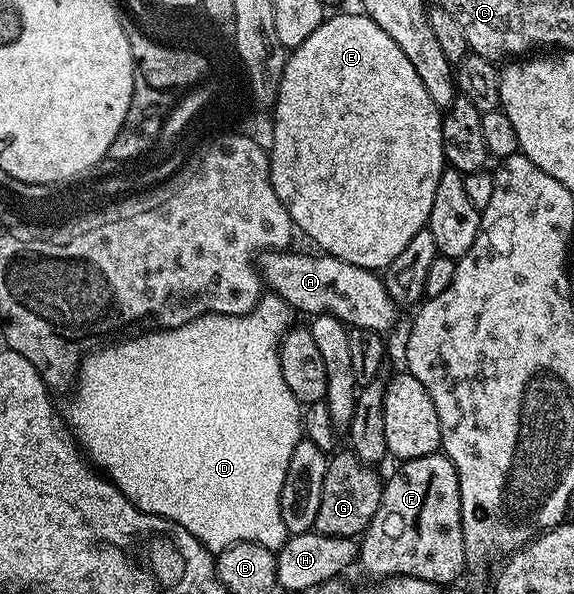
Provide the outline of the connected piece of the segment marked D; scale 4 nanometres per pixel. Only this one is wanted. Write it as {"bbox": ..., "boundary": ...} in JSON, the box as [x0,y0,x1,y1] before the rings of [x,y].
{"bbox":[64,294,304,554],"boundary":[[[266,294],[253,310],[243,316],[209,312],[207,316],[196,318],[184,326],[146,330],[103,346],[89,353],[82,361],[76,377],[76,387],[72,392],[74,397],[71,398],[66,412],[64,411],[74,439],[95,469],[101,470],[106,479],[112,481],[140,510],[184,526],[188,534],[196,537],[214,554],[223,552],[236,542],[256,542],[265,548],[279,550],[288,537],[284,518],[280,516],[280,492],[284,490],[284,474],[288,474],[292,450],[296,450],[299,440],[304,436],[304,408],[292,394],[292,390],[288,390],[288,382],[284,382],[278,353],[283,334],[292,327],[290,316],[292,317],[292,309],[289,304],[285,304],[278,296]]]}

